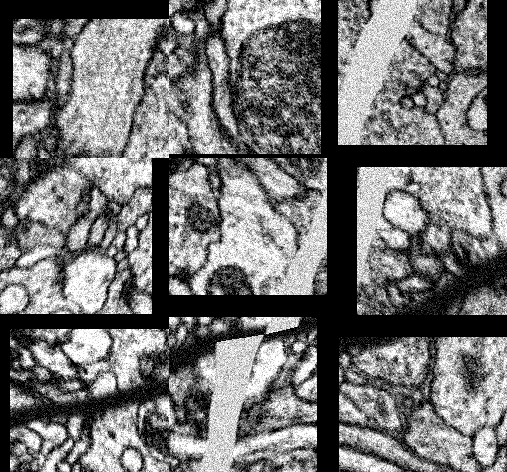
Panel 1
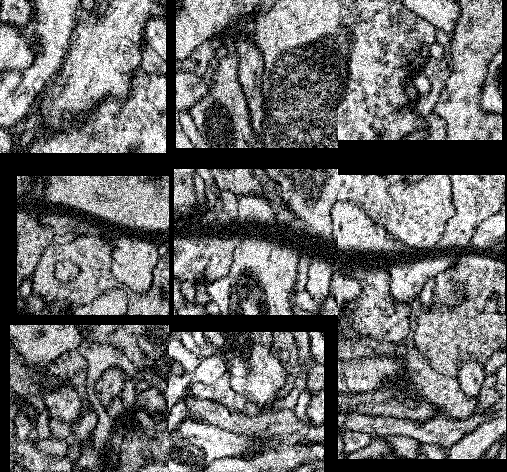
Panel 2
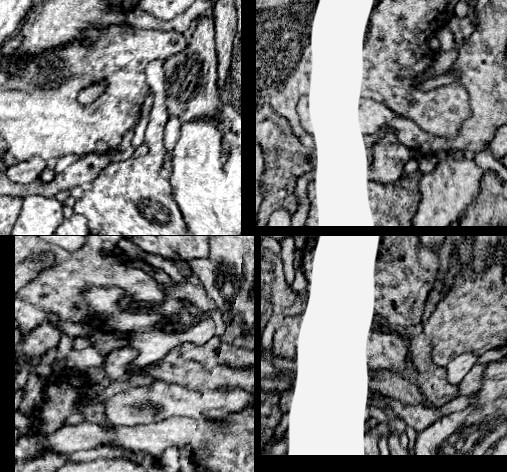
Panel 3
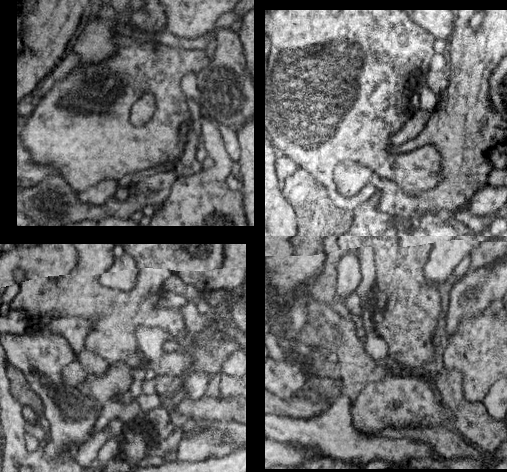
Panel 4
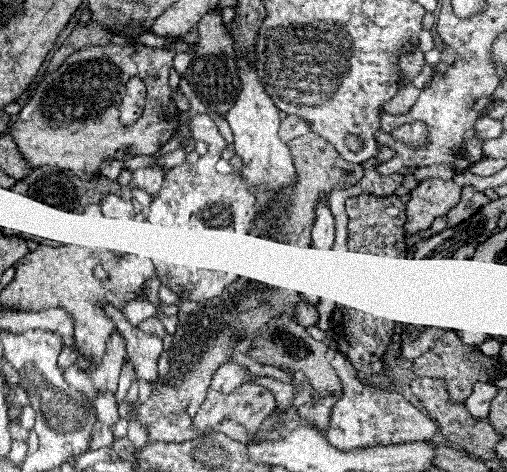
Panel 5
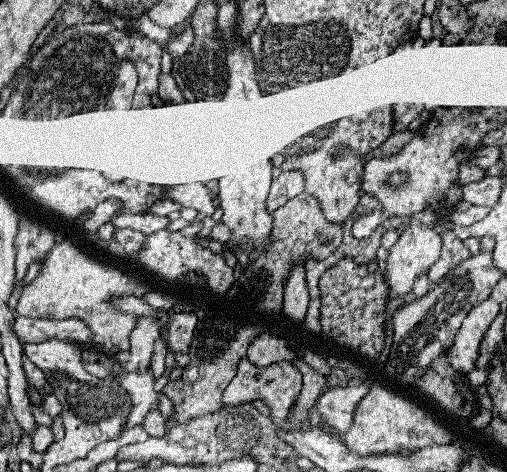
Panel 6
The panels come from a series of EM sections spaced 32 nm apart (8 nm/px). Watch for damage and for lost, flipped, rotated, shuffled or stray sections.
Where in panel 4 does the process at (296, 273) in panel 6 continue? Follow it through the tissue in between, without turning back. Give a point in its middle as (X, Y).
(349, 278)

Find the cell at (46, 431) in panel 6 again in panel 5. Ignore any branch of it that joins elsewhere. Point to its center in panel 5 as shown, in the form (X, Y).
(19, 451)

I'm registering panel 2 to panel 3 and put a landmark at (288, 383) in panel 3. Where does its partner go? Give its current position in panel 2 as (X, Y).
(349, 423)

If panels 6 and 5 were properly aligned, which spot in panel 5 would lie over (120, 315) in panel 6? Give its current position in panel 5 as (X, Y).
(96, 316)

